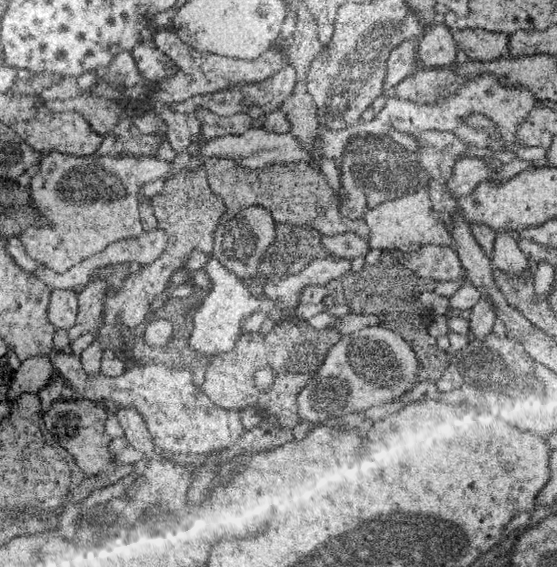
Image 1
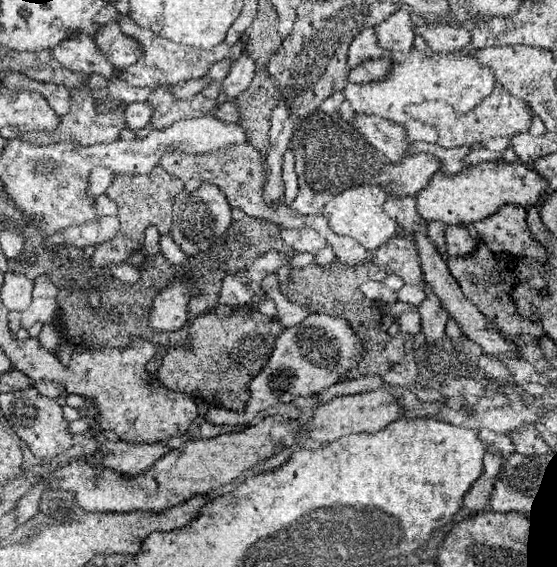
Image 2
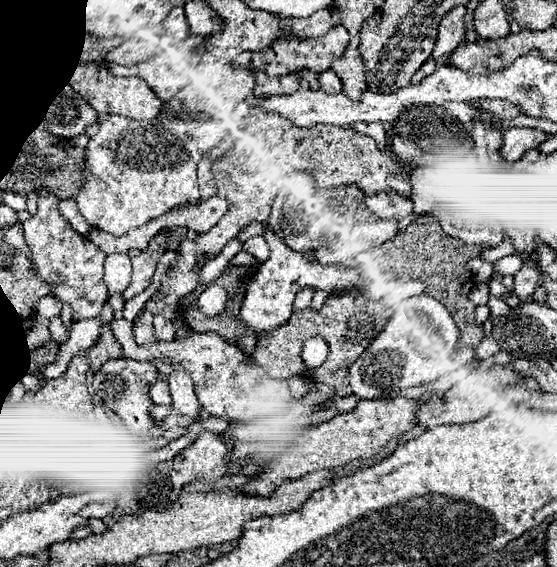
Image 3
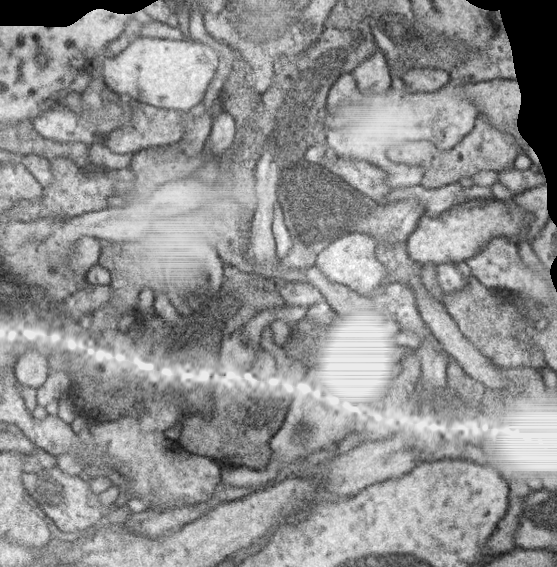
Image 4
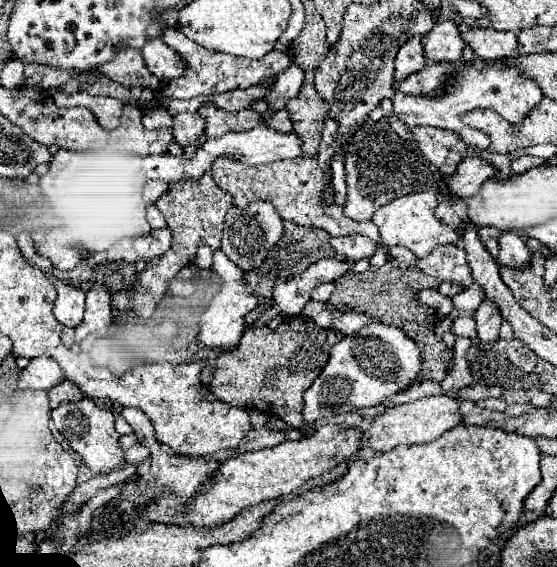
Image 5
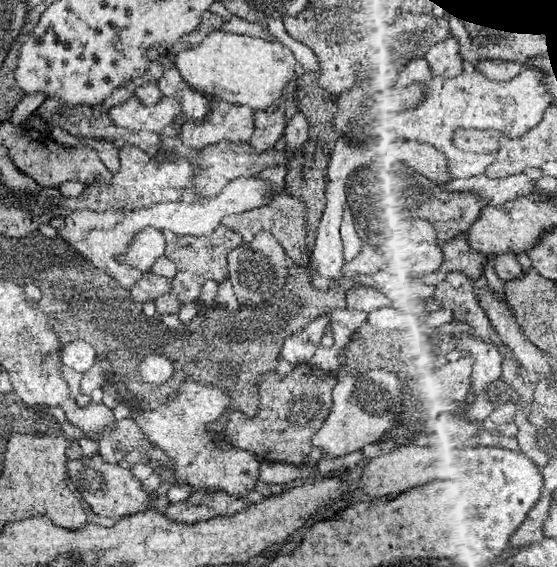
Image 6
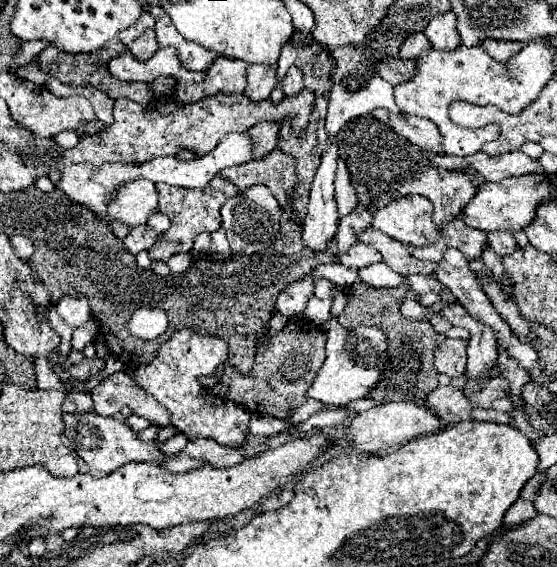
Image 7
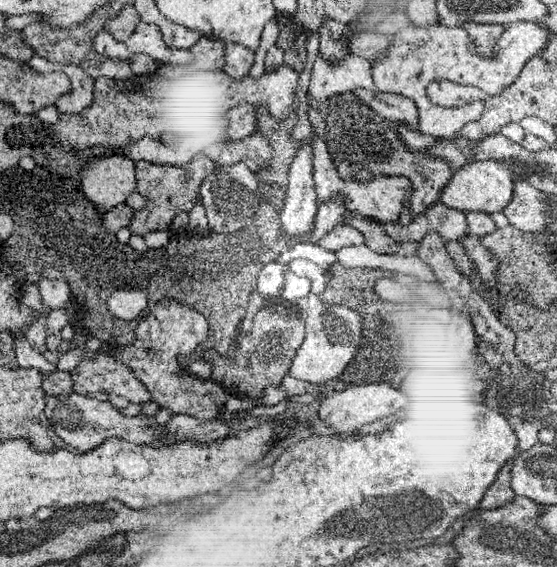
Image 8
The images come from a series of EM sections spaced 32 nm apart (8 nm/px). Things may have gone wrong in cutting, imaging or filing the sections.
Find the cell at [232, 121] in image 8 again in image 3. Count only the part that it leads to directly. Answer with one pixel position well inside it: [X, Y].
[330, 83]

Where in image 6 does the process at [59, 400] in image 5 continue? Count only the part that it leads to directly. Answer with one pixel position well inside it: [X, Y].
[86, 448]

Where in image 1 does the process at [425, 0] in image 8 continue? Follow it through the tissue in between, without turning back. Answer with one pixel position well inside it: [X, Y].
[436, 49]

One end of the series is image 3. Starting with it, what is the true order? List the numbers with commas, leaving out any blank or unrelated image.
3, 1, 5, 2, 4, 6, 7, 8

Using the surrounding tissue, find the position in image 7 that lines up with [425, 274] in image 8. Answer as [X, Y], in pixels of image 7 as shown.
[446, 293]

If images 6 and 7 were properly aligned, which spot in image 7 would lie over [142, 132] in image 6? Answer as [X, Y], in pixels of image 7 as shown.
[137, 85]

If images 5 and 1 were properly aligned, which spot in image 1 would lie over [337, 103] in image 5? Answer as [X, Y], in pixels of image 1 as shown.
[330, 105]

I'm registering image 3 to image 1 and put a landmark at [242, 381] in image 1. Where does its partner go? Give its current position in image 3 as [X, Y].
[294, 351]

